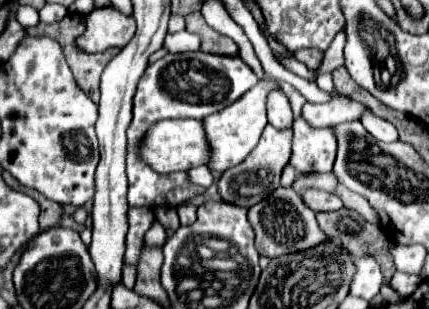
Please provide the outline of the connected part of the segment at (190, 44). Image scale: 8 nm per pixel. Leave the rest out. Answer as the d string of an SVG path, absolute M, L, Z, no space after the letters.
M181 30L181 32L175 32L175 34L167 34L163 46L169 52L191 52L191 50L199 50L201 40L199 40L197 34Z

